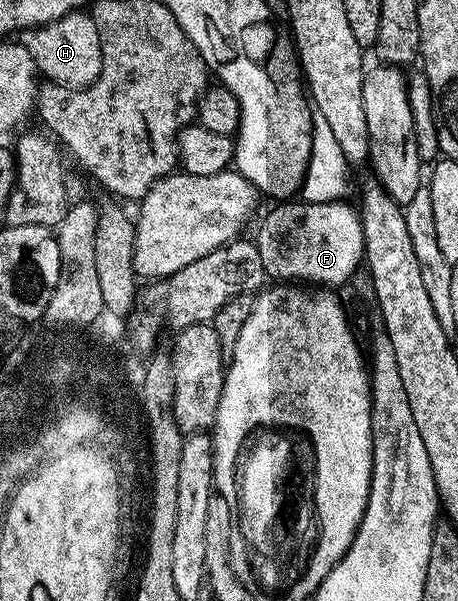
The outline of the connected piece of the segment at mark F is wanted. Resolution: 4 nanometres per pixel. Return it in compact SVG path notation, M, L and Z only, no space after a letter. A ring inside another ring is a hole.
M289 200L273 206L273 210L259 226L255 243L263 261L266 275L279 282L313 282L325 288L336 288L354 277L353 272L364 259L365 239L363 238L360 213L340 200L327 203L308 203Z

